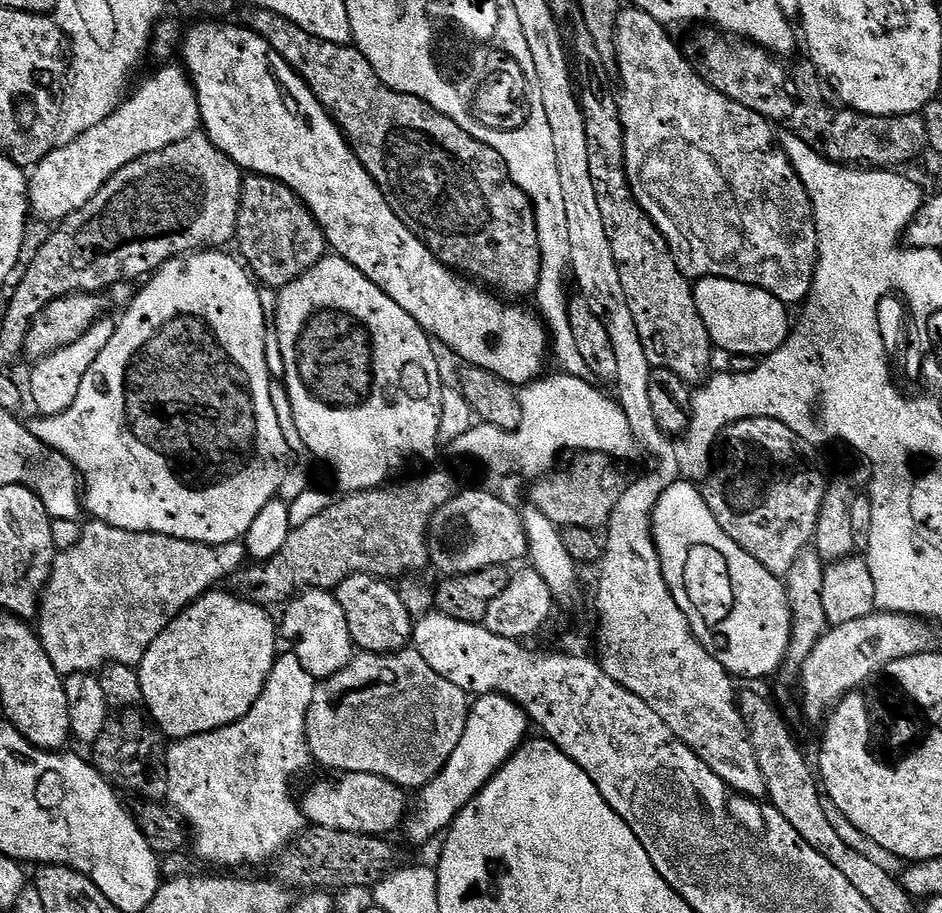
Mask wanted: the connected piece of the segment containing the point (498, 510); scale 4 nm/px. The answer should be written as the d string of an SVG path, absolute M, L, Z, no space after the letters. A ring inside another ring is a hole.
M457 491L446 506L442 506L432 516L428 526L428 559L431 567L437 568L441 577L465 576L471 572L481 572L490 566L512 566L515 560L524 560L528 555L528 535L524 529L524 517L515 512L506 501L492 492Z

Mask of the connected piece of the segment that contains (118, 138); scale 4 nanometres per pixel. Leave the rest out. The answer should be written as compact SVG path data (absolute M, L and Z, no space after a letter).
M172 66L161 67L164 69L153 80L146 81L132 97L129 95L101 124L86 130L86 134L74 138L74 142L53 148L46 159L31 169L28 176L28 202L35 219L37 216L40 220L52 220L51 222L64 220L70 214L82 210L82 206L86 206L86 202L90 202L90 198L94 198L94 194L98 194L98 190L102 190L102 186L114 174L118 174L122 166L146 154L154 154L166 146L174 146L174 142L182 142L182 138L197 132L201 127L200 107L192 77L183 67L168 67Z

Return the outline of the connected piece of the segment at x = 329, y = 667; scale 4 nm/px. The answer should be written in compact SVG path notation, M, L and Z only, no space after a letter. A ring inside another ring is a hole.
M314 588L301 592L299 596L287 601L282 620L282 636L290 643L296 644L294 651L298 662L306 666L306 670L317 681L323 682L329 676L338 674L351 662L354 655L354 645L350 626L346 626L346 614L342 606L338 606L335 595L323 588Z

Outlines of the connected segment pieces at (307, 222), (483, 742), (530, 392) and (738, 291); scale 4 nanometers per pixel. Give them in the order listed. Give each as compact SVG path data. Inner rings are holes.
M248 174L244 177L235 243L240 244L241 253L239 252L239 255L253 277L263 287L277 290L285 288L290 282L301 277L306 270L312 269L318 261L324 259L329 251L328 240L324 237L319 222L314 218L312 211L304 205L302 198L298 198L298 194L294 194L294 190L290 190L290 186L269 176L255 174Z
M493 694L475 697L468 709L466 730L462 734L458 750L454 750L450 762L446 762L440 773L419 789L417 796L420 797L417 800L415 797L414 807L402 825L405 838L412 844L428 844L432 836L439 837L451 828L456 815L484 789L493 774L525 743L529 735L528 728L530 729L530 721L527 712L507 696Z
M556 374L556 377L545 375L543 378L533 380L519 389L520 401L522 402L522 426L518 426L516 432L503 432L498 426L490 426L483 422L473 423L472 428L462 434L460 438L452 442L450 451L456 456L469 456L480 464L500 472L504 468L504 460L516 472L521 472L526 479L535 481L545 474L553 471L557 463L556 455L572 448L573 453L578 452L601 452L615 458L617 461L625 462L632 456L632 451L637 451L636 439L632 436L630 422L626 418L623 408L611 395L599 392L595 383L580 380L577 376L566 376Z
M705 276L697 279L694 284L698 314L709 331L713 345L732 356L754 356L763 358L771 352L776 352L788 337L790 320L788 324L789 309L774 294L770 294L761 288L755 288L749 284L743 284L737 280L727 280L721 276Z

